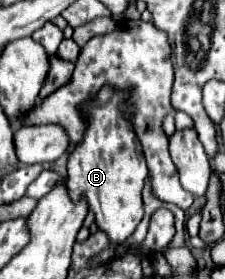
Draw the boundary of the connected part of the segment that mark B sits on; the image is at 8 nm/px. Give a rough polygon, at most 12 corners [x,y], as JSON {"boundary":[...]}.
{"boundary":[[103,88],[81,110],[67,162],[113,246],[143,218],[147,164],[123,120],[127,94]]}

